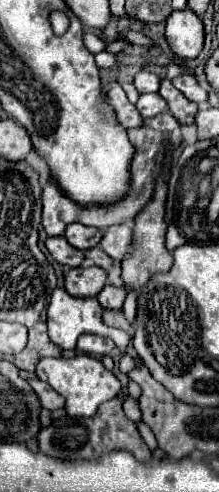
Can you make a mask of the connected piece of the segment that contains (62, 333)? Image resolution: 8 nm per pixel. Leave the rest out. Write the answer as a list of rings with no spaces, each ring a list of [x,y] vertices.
[[[62,287],[54,289],[54,293],[50,297],[50,305],[48,305],[48,335],[50,335],[52,343],[56,343],[60,349],[76,349],[76,341],[84,333],[108,335],[110,339],[114,339],[114,343],[120,351],[126,351],[126,347],[130,343],[130,335],[126,331],[112,329],[102,323],[102,307],[94,297],[92,299],[78,299],[78,297],[68,295]]]

